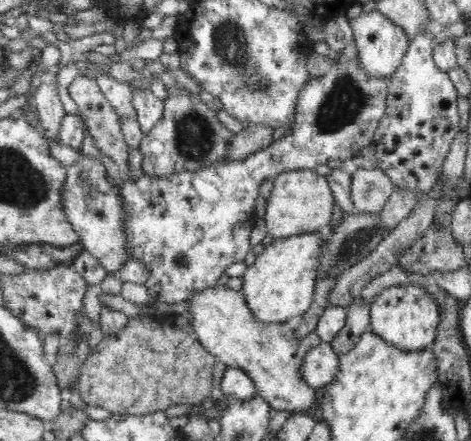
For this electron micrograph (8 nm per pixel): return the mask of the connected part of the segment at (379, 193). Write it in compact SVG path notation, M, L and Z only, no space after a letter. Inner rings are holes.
M376 167L373 169L358 168L352 175L351 201L357 213L380 213L389 201L393 182L387 174Z

